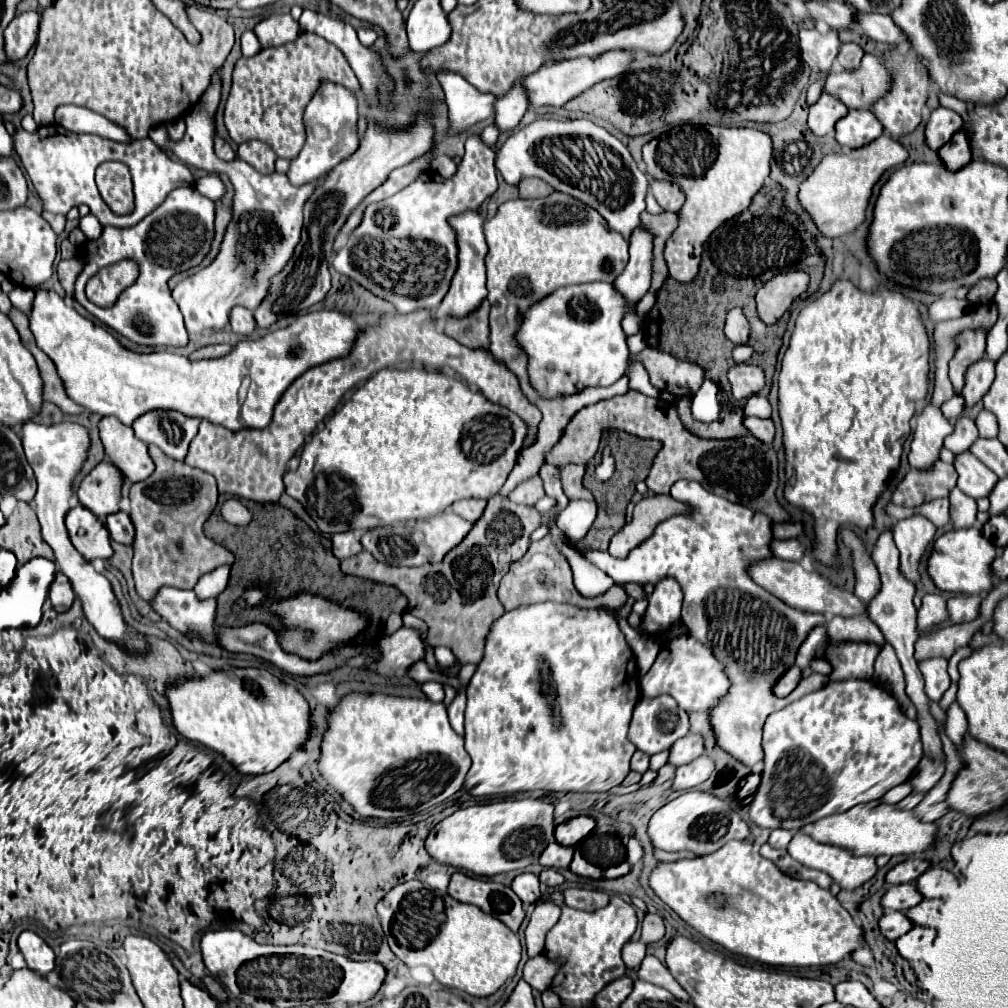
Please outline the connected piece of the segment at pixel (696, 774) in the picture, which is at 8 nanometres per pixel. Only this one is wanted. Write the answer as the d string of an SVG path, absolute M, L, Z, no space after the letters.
M700 755L692 763L676 769L672 789L694 789L694 787L698 787L700 783L704 783L710 777L712 769L714 769L714 761L710 757L706 757L706 755Z

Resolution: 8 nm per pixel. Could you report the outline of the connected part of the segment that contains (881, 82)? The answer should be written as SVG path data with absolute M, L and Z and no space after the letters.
M864 53L858 69L830 73L824 83L824 91L840 97L848 109L870 109L890 89L892 73L872 53Z

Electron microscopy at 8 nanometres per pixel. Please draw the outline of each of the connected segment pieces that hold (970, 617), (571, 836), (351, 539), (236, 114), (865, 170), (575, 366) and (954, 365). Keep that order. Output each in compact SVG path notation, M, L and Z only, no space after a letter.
M958 595L946 601L946 609L948 609L948 619L952 623L966 623L966 621L974 621L974 617L978 617L980 613L980 597L972 597L972 595Z
M580 815L574 819L568 819L566 823L560 823L556 827L556 841L560 845L576 845L580 839L584 839L592 829L596 827L596 821L592 817Z
M346 531L346 533L332 535L332 551L338 559L348 559L348 557L360 553L362 545L352 531Z
M302 31L296 41L280 47L262 49L254 57L240 57L234 75L232 91L226 101L224 125L230 139L240 145L250 139L268 143L278 157L298 157L304 147L304 107L320 87L320 83L340 83L352 93L360 91L360 83L352 73L342 51L320 35Z
M882 133L876 141L854 149L854 155L826 155L822 159L822 163L814 169L814 173L800 185L800 205L814 217L820 233L824 237L842 237L844 233L852 233L860 223L864 223L866 219L866 209L868 209L868 201L872 197L872 189L878 183L878 179L884 175L884 171L898 167L900 163L904 163L908 159L908 151L904 149L904 145L900 145L896 139L888 137L886 133Z
M582 283L570 285L554 291L550 297L544 297L536 305L532 305L520 325L516 335L518 343L528 353L528 371L532 385L546 397L554 395L570 395L578 393L586 387L608 387L616 383L628 369L630 351L626 343L626 333L622 331L622 317L630 311L628 299L612 283Z
M982 329L976 331L962 331L958 335L958 351L954 359L950 361L950 381L956 391L964 387L964 373L968 365L980 361L984 357L986 347L986 335Z

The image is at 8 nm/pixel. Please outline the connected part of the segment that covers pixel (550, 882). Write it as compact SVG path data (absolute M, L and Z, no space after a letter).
M546 869L546 871L540 873L540 883L548 885L548 887L556 887L556 885L564 883L564 877L558 871L554 871L554 869Z

